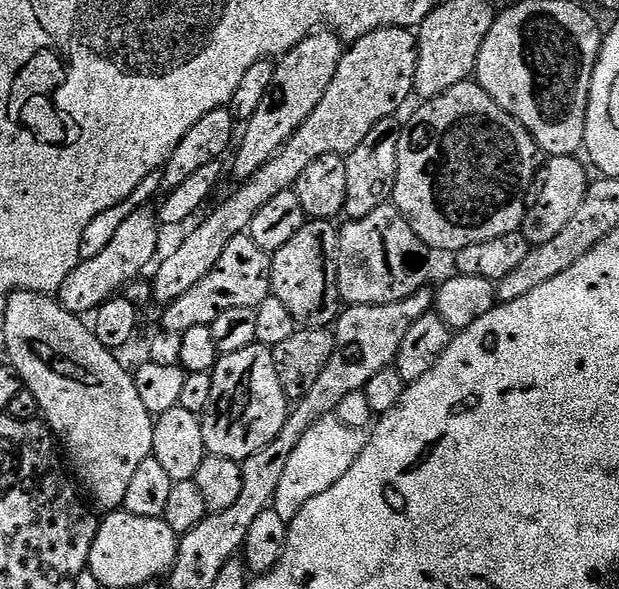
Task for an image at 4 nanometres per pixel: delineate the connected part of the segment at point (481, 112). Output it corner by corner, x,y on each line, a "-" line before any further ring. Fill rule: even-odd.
469,78
463,80
461,84
450,86
450,90
446,90
442,94
433,96
430,100
425,100
419,105
421,108
413,114
408,120
408,125
399,133
400,141
396,144
396,152
394,148
394,160
396,156
396,180
392,184
391,199
394,206
406,218
406,222
410,222
410,226
414,230
414,234
418,234
418,238
422,238
424,245
429,250
436,248
440,252
449,252
455,254
463,250
464,247
474,246
475,244
490,242
491,239
502,238
511,232
521,231
524,222
524,213
526,211
526,200
524,204
524,195
533,187
534,181
538,176
538,169
542,164
542,153
537,148
534,138
526,131
523,126
512,117
506,110
502,110
502,106
498,106
498,102
494,102
494,98
490,98
490,94
486,94
486,90
475,79

